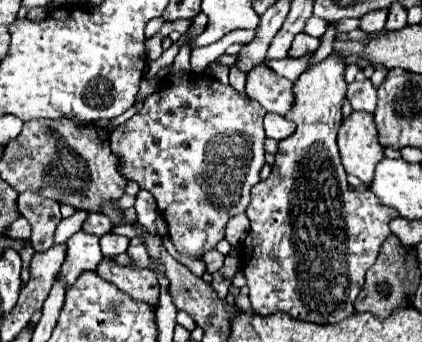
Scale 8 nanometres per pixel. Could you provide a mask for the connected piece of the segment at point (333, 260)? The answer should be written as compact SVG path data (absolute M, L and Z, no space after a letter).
M331 52L323 62L309 66L299 76L299 80L295 82L295 88L293 88L295 90L295 104L289 110L289 114L285 116L285 118L289 118L289 122L295 124L295 132L289 138L285 138L285 140L279 142L271 176L267 180L259 182L257 186L253 186L253 190L251 190L251 204L245 210L245 214L247 214L249 222L251 222L251 230L249 230L249 236L245 238L245 244L243 244L243 250L245 250L245 254L243 254L243 274L245 274L247 286L249 286L251 306L261 316L285 312L291 318L309 320L309 322L315 322L315 324L333 324L333 322L341 322L341 320L353 316L355 314L353 302L355 302L355 298L357 298L357 294L359 294L359 290L361 290L361 286L365 282L365 272L373 266L373 262L377 260L377 254L379 254L385 238L389 238L389 234L391 234L389 222L399 216L393 208L387 208L387 206L379 204L379 200L375 198L373 192L355 192L355 190L351 190L347 186L347 174L343 170L343 164L341 164L341 158L339 158L339 150L337 150L337 142L335 142L335 136L337 136L337 130L339 130L339 122L343 118L341 106L343 106L345 90L347 90L345 68L347 68L345 58L341 54L337 54L337 52Z

